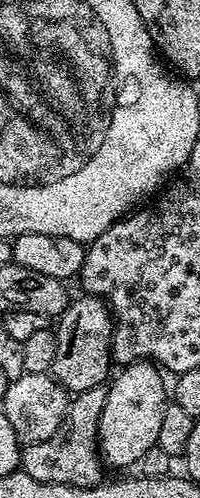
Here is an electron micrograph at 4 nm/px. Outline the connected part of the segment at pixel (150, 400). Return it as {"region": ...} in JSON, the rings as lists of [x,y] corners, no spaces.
{"region":[[[151,361],[128,363],[120,371],[123,372],[110,380],[105,409],[101,409],[99,450],[108,468],[134,468],[142,455],[159,442],[161,417],[165,417],[169,402],[169,387],[163,384],[164,372]]]}

